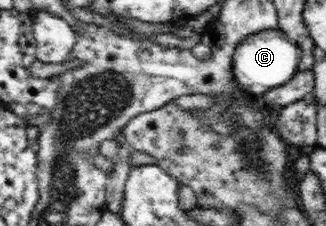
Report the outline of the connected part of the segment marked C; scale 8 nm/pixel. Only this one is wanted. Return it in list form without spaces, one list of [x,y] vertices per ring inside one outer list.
[[[280,29],[259,31],[246,36],[236,46],[232,56],[232,72],[235,73],[243,90],[254,96],[287,84],[298,71],[301,57],[301,47],[291,42],[285,31]]]

